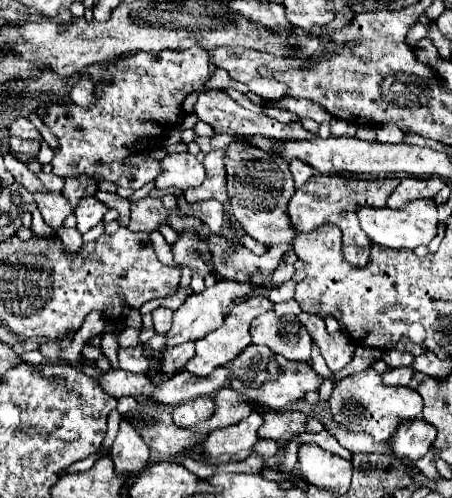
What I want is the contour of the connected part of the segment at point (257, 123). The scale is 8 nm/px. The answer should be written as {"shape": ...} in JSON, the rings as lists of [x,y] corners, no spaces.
{"shape":[[[202,91],[198,95],[198,101],[194,105],[194,115],[208,123],[216,133],[228,133],[228,135],[262,135],[272,139],[312,139],[314,135],[306,131],[300,123],[280,123],[266,115],[256,115],[244,107],[240,107],[232,97],[228,97],[226,91]]]}

